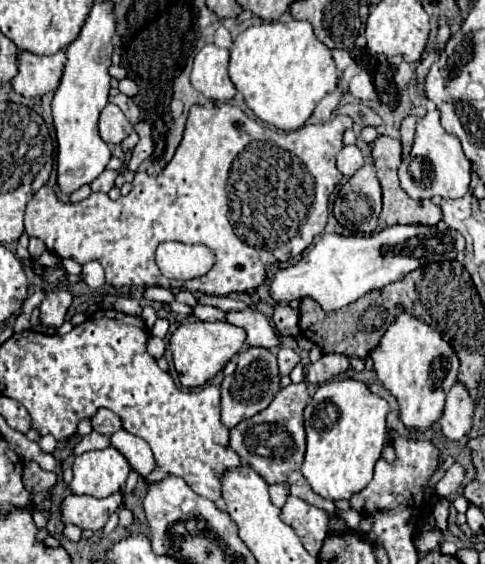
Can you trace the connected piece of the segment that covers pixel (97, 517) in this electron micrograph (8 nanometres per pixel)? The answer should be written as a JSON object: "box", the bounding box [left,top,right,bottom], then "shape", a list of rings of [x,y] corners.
{"box":[62,489,122,531],"shape":[[[122,489],[114,495],[108,495],[106,499],[94,499],[92,495],[68,495],[62,501],[62,521],[82,529],[98,531],[106,525],[110,513],[114,513],[122,501]]]}

